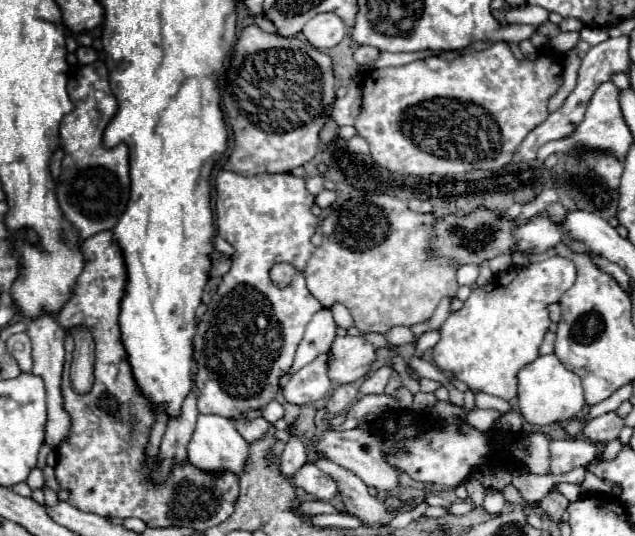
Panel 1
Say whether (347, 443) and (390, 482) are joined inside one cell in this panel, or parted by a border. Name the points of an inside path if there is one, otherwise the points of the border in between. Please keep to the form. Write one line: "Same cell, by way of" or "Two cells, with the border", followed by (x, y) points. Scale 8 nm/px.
Same cell, by way of (366, 460)

